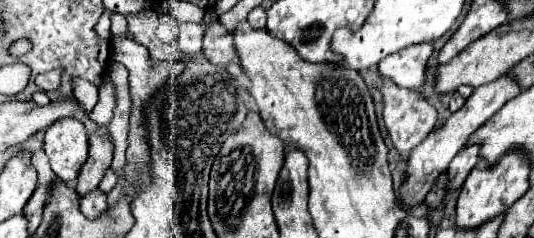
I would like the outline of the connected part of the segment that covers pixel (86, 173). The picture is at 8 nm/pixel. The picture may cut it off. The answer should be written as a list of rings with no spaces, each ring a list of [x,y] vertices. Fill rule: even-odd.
[[[108,134],[90,138],[90,156],[80,170],[78,186],[76,186],[76,192],[80,198],[90,194],[94,188],[98,188],[104,172],[112,164],[112,152],[114,152],[114,146],[112,146]]]

